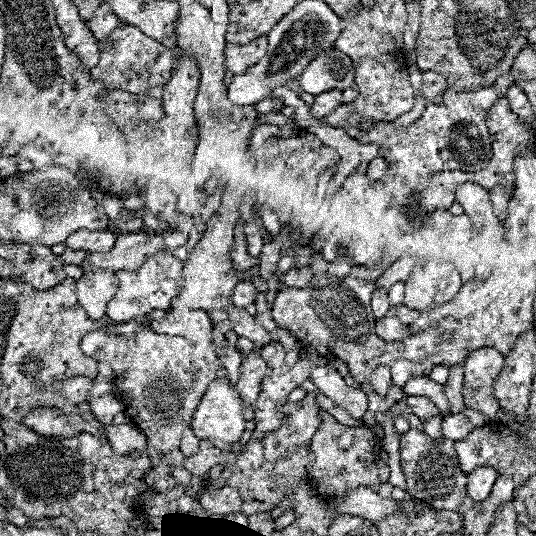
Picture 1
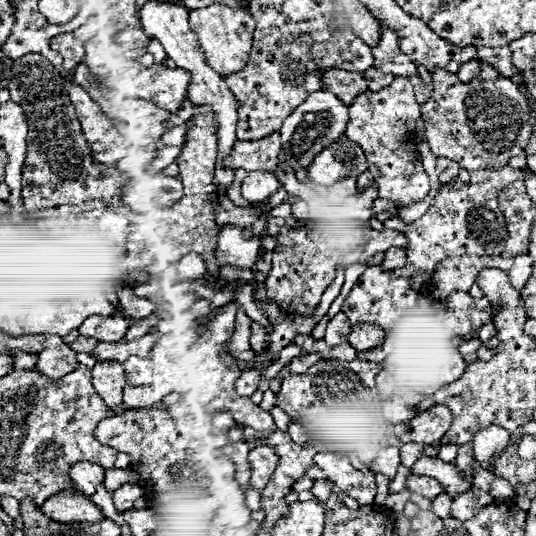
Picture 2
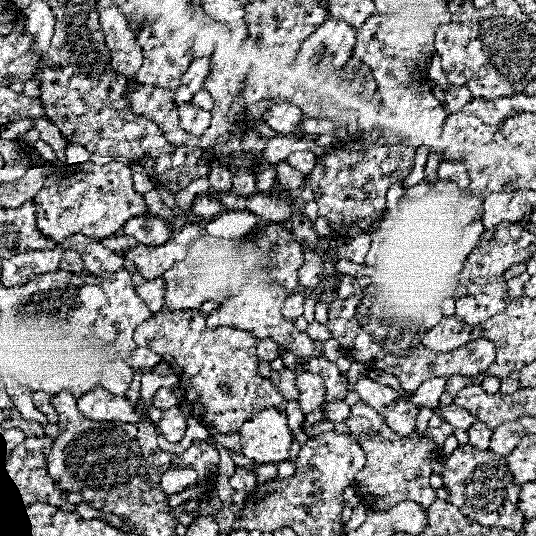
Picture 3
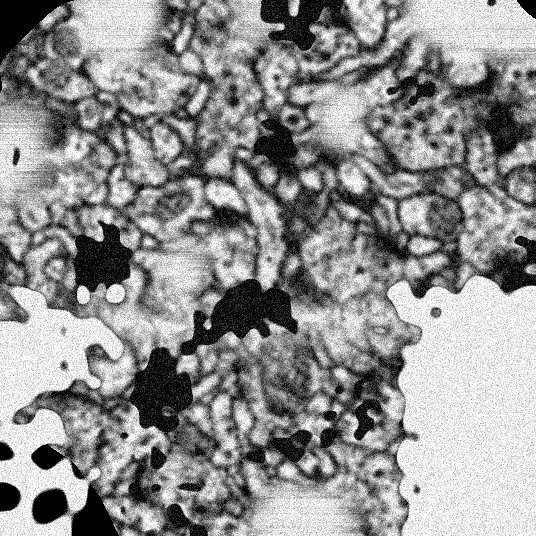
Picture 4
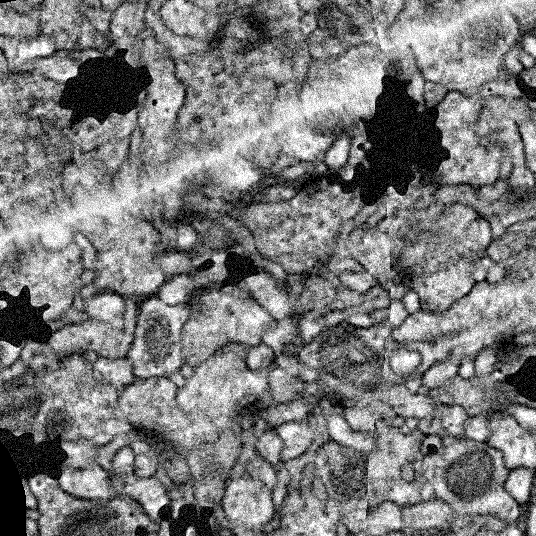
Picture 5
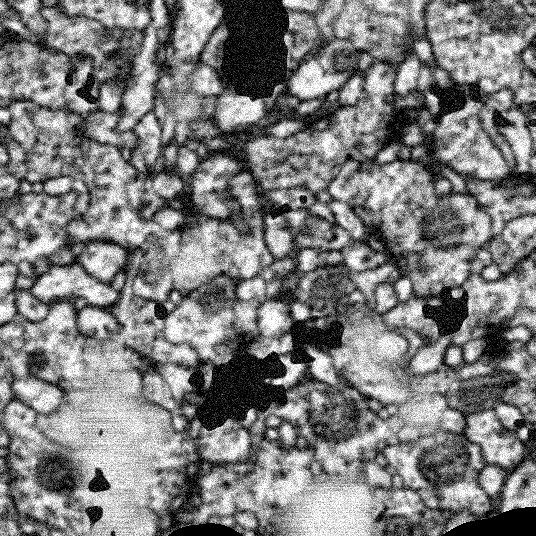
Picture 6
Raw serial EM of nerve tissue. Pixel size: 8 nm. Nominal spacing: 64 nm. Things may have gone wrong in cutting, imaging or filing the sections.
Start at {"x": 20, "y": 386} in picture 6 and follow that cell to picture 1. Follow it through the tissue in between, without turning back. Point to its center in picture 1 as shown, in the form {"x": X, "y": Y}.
{"x": 77, "y": 389}

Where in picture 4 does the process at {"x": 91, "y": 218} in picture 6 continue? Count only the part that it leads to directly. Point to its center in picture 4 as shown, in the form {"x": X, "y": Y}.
{"x": 234, "y": 25}

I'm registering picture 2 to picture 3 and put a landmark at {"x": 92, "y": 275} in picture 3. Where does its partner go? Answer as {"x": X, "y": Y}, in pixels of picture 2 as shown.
{"x": 51, "y": 376}

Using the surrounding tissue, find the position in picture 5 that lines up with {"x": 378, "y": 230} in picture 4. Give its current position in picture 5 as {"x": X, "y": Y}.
{"x": 299, "y": 182}

